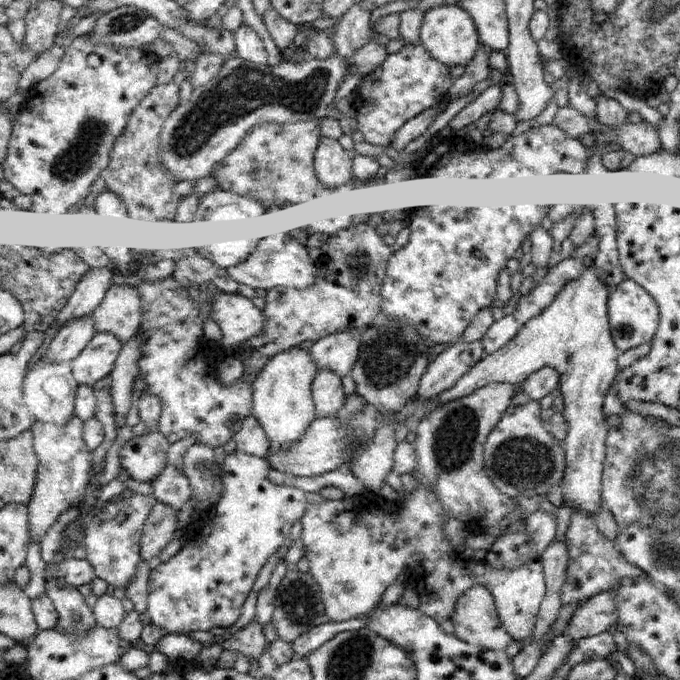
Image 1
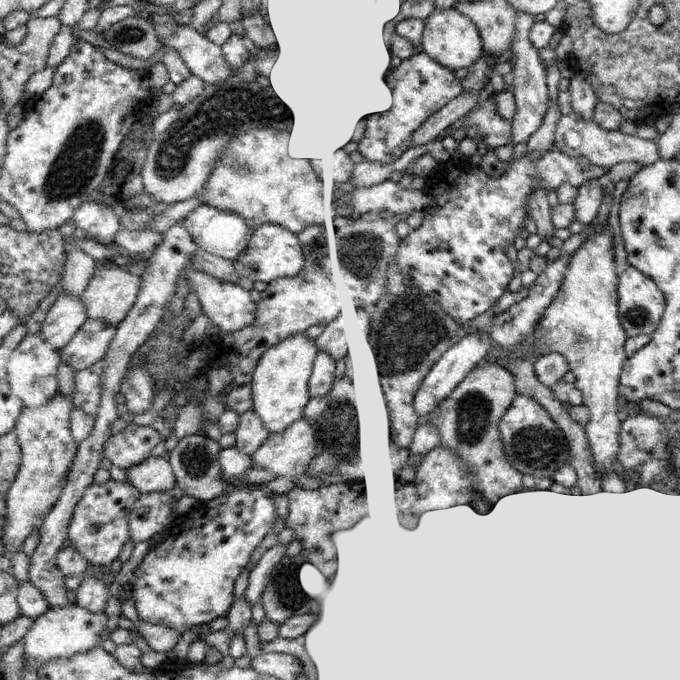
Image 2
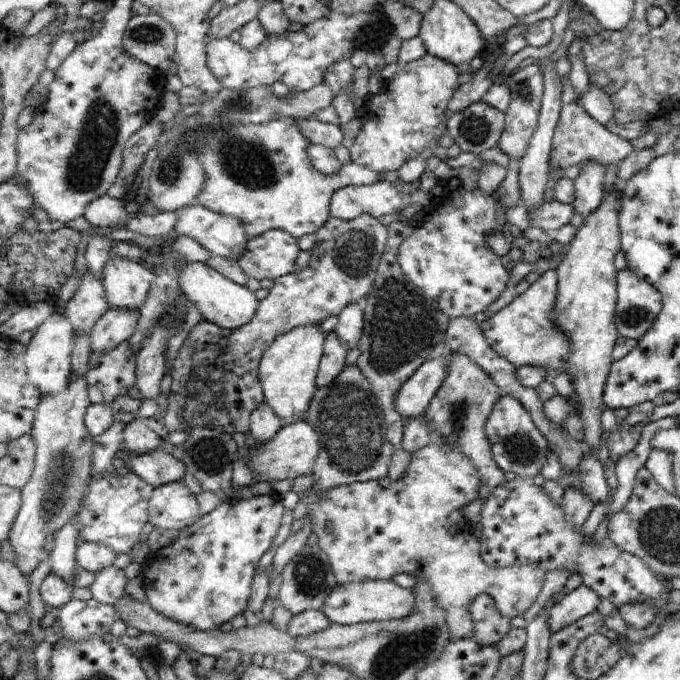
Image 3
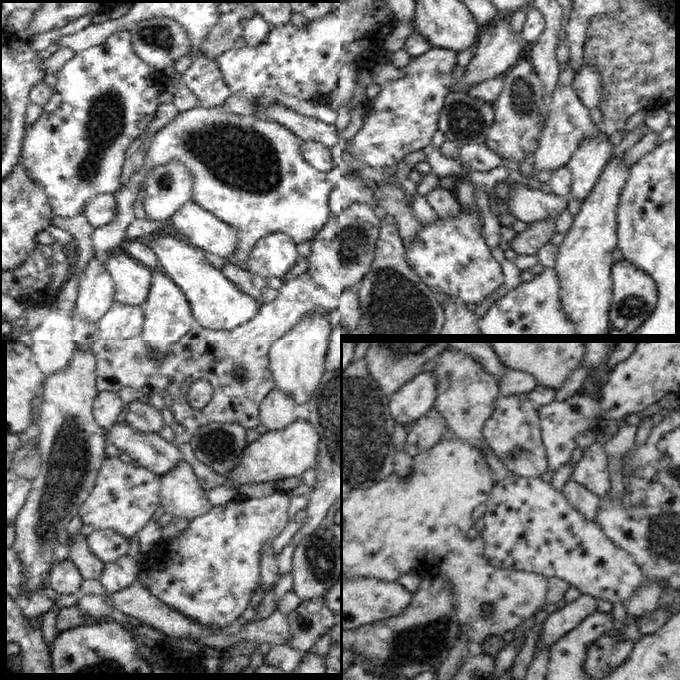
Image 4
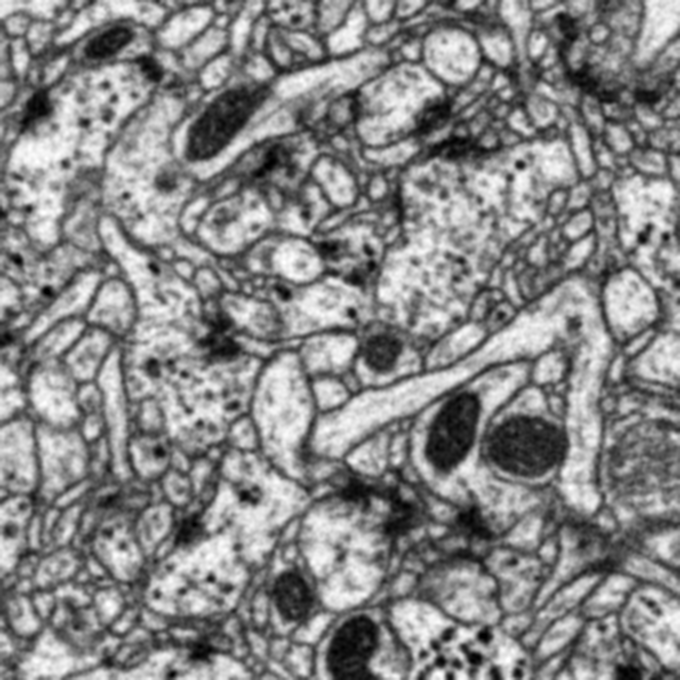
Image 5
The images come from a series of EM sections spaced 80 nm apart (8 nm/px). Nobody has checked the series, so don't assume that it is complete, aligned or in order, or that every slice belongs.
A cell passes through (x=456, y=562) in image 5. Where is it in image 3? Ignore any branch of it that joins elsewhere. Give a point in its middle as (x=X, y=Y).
(x=492, y=627)

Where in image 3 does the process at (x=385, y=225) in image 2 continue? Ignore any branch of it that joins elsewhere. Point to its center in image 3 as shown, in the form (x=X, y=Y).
(x=345, y=261)

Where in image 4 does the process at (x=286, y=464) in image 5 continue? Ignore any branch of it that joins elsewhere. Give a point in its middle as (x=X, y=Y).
(x=298, y=359)

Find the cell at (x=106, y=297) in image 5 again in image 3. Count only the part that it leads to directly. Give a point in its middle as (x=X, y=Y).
(x=128, y=283)

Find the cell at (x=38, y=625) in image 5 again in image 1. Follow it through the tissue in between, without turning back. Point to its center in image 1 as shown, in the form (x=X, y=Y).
(x=10, y=611)

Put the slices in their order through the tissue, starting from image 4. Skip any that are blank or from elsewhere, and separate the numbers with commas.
4, 3, 2, 1, 5

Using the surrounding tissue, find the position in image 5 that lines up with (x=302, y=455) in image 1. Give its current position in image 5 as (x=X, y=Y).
(x=302, y=448)

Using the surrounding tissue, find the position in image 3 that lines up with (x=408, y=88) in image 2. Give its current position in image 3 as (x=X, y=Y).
(x=406, y=88)

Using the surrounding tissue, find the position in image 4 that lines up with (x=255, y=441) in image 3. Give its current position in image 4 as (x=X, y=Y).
(x=261, y=434)

